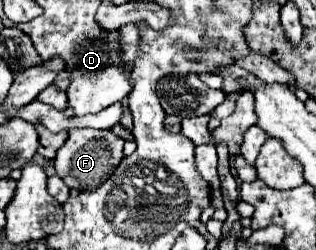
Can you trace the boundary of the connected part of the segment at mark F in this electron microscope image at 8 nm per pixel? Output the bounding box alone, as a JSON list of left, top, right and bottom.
[54,128,124,190]

